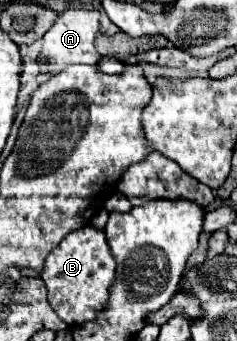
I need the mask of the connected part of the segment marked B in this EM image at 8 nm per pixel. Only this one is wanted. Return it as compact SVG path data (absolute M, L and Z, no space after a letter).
M82 227L72 231L54 251L46 257L42 271L42 281L48 287L48 301L62 321L68 325L78 325L92 321L98 311L106 305L108 287L114 281L116 263L110 255L106 237L102 231L92 227Z

